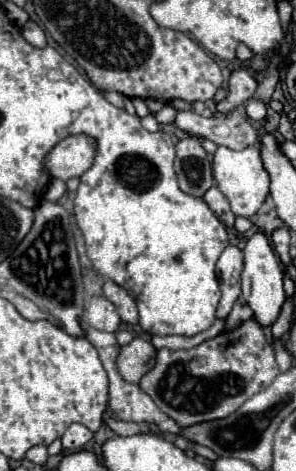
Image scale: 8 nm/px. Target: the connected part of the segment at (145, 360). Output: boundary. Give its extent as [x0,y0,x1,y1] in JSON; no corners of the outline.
[117,338,157,384]

